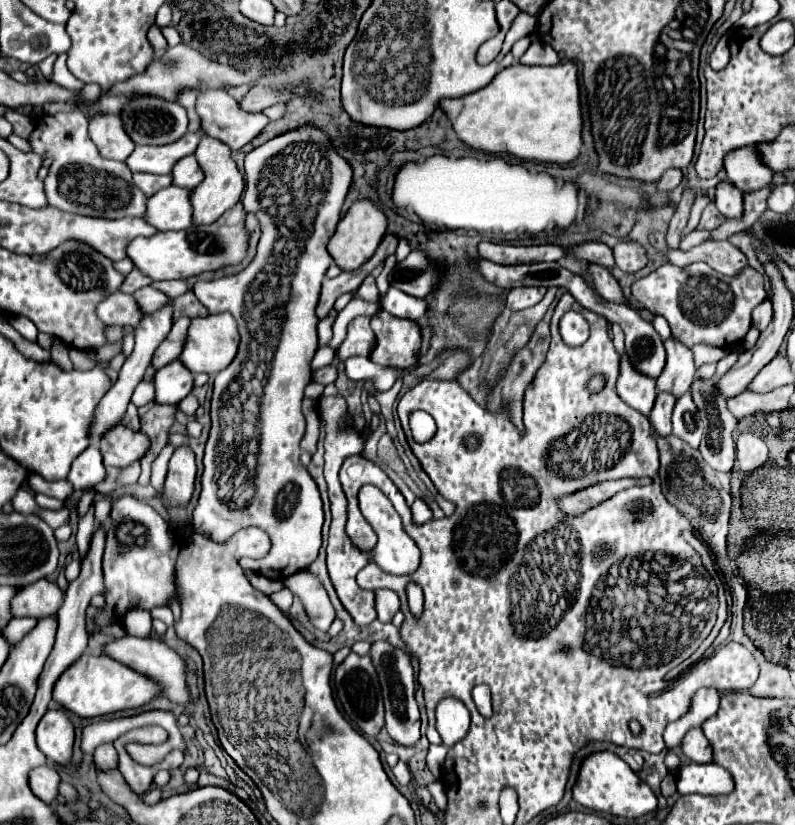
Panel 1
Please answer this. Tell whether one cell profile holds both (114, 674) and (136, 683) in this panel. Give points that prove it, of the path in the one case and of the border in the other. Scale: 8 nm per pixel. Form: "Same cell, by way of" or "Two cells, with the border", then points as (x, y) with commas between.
Same cell, by way of (125, 687)

